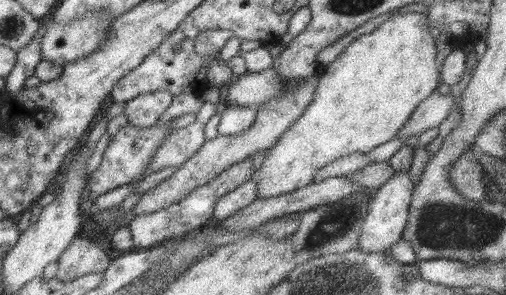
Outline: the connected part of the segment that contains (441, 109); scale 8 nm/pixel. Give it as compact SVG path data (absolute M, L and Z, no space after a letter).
M433 93L427 96L408 117L408 120L400 127L395 134L395 138L403 136L420 136L421 132L437 127L446 118L454 97L449 93L438 95Z

